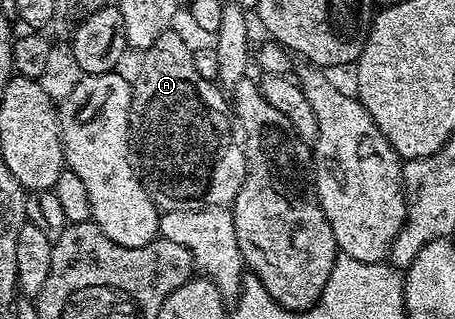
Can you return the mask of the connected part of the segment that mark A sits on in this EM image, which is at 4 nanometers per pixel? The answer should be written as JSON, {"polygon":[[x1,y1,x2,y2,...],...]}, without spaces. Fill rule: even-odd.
{"polygon":[[170,28,163,31,155,40,155,44,151,44,151,48,140,55,141,71,138,72,137,79,134,77,131,82,133,95,131,96,131,108,129,109,129,140,132,153,135,155,135,166,139,171,141,183,145,186,145,191,151,196,151,200,156,204,158,211,225,208,235,200,235,196,245,179,245,146,235,129,231,102,229,106,228,100,221,95,222,87,216,81,209,81,200,75,199,69,195,68,195,60,193,59,194,47,192,45,188,46,185,43,184,36,176,34,175,30]]}

